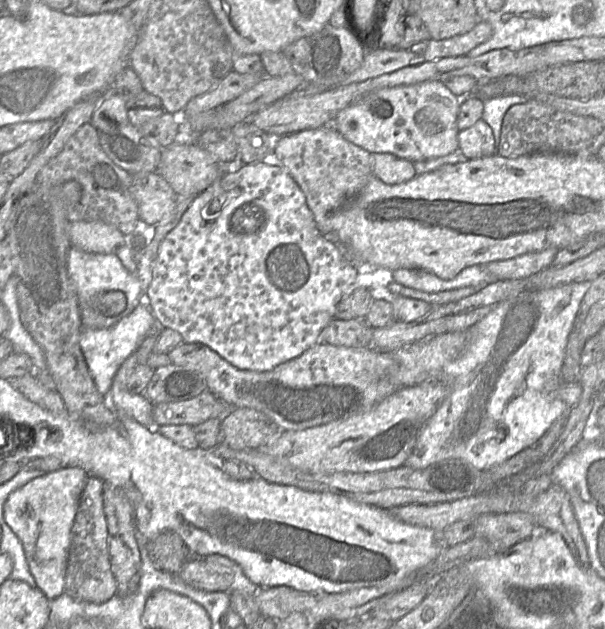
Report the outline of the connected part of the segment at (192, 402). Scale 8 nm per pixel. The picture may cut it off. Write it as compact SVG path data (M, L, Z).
M209 390L196 397L174 402L163 402L153 405L152 417L154 425L196 426L202 422L221 419L230 411L229 406Z

